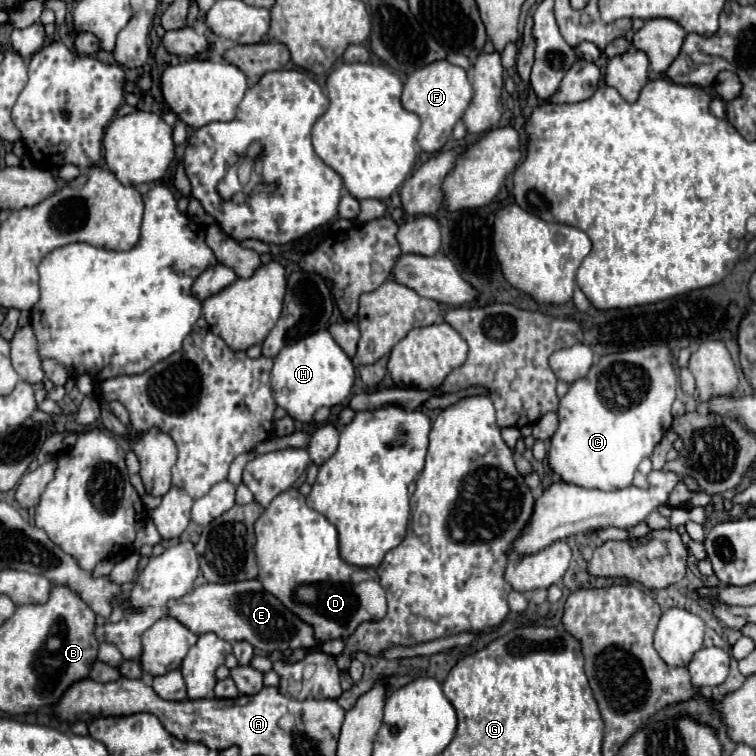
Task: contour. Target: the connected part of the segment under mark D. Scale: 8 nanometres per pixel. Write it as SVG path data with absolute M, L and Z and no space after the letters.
M288 489L258 517L256 525L258 579L286 609L314 627L316 641L350 637L362 623L386 615L386 591L374 569L360 569L340 557L338 531L306 505L298 489Z

